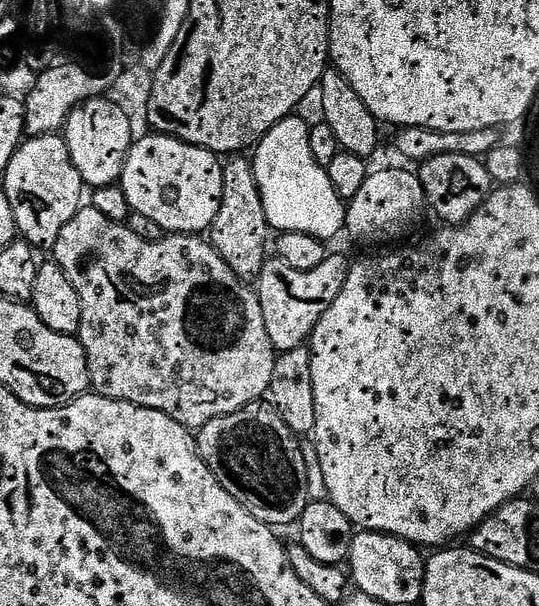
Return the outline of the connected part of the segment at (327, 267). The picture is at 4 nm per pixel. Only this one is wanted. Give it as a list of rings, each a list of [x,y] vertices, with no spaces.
[[[329,256],[321,265],[306,274],[297,268],[289,268],[289,264],[278,260],[264,261],[263,271],[259,273],[257,279],[257,297],[261,304],[265,332],[276,351],[296,350],[310,339],[311,331],[318,324],[321,313],[319,298],[311,294],[311,290],[317,289],[319,278],[324,277],[323,286],[328,290],[328,295],[338,294],[341,285],[341,271],[344,269],[342,266],[341,259]]]

